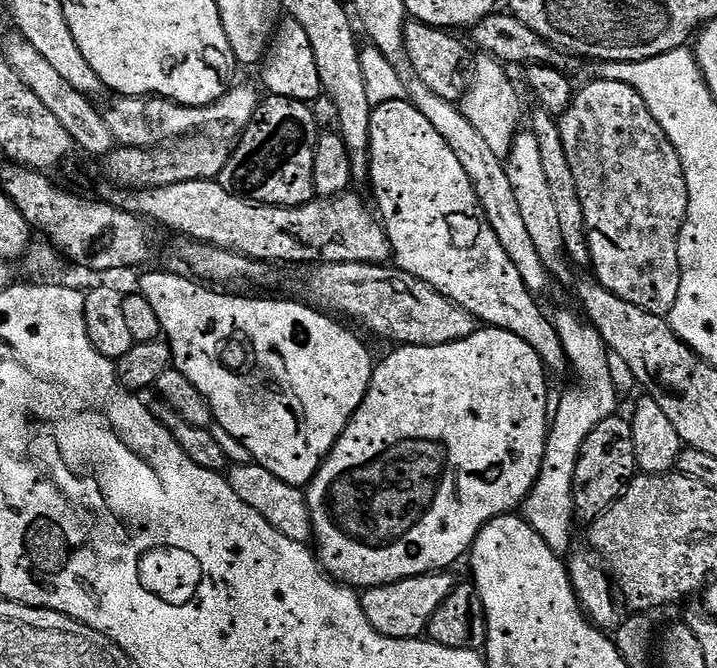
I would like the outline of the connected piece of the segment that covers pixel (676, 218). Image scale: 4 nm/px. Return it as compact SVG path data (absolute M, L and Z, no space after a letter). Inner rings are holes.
M599 78L591 81L584 89L577 91L572 97L572 104L559 117L560 134L562 146L566 154L566 162L570 164L570 170L574 176L578 198L584 215L584 234L588 239L588 254L592 259L590 265L591 275L610 294L622 298L622 302L630 302L630 306L638 306L655 316L667 317L671 312L674 302L678 298L678 286L680 285L680 267L678 266L678 234L684 225L686 210L688 209L688 191L686 190L686 174L682 170L682 162L678 158L678 150L666 138L662 126L650 114L646 102L642 102L642 96L638 90L626 86L621 80L601 80Z

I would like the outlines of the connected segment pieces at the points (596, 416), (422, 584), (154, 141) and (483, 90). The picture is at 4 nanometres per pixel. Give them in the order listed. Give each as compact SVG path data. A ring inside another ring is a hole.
M573 312L558 313L554 316L554 323L571 375L576 375L576 385L557 404L555 401L539 471L522 505L526 523L534 528L546 542L546 546L550 546L550 550L558 554L569 551L568 542L572 538L572 482L582 442L590 434L590 430L598 426L598 422L617 415L618 412L616 384L612 381L612 368L608 365L610 349L600 337L600 331L593 328L583 315Z
M437 570L425 576L411 576L398 582L363 589L360 605L366 622L370 622L370 626L374 626L374 630L386 638L414 640L423 637L434 610L458 583L457 577L452 577L452 574L448 570Z
M240 84L229 87L224 95L216 99L216 103L207 104L205 108L188 108L185 104L176 104L172 100L166 100L163 96L122 96L117 95L116 100L108 109L103 109L104 121L110 130L113 141L117 145L126 148L157 148L160 144L167 144L170 140L177 140L180 136L199 133L207 124L229 124L235 130L243 130L248 127L252 115L260 106L261 93L256 93L248 84Z
M483 54L477 57L470 68L470 83L458 104L460 113L468 119L470 126L474 126L474 130L478 130L478 134L482 134L483 140L496 156L506 157L504 169L510 178L510 190L514 192L514 202L518 202L518 210L522 210L522 222L526 222L526 230L530 230L530 238L534 238L536 253L542 258L549 274L553 277L562 276L569 265L562 251L562 230L558 230L558 213L554 211L554 197L550 194L550 186L546 182L546 173L542 167L542 150L538 150L538 138L531 130L524 130L513 138L516 123L520 120L516 88L512 85L511 78L504 73L507 71L500 61Z

